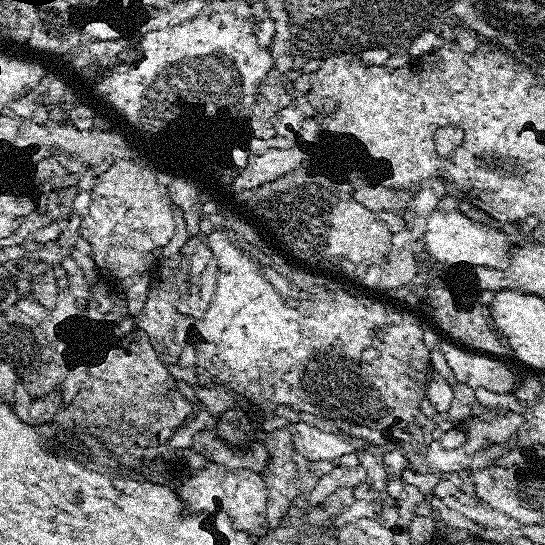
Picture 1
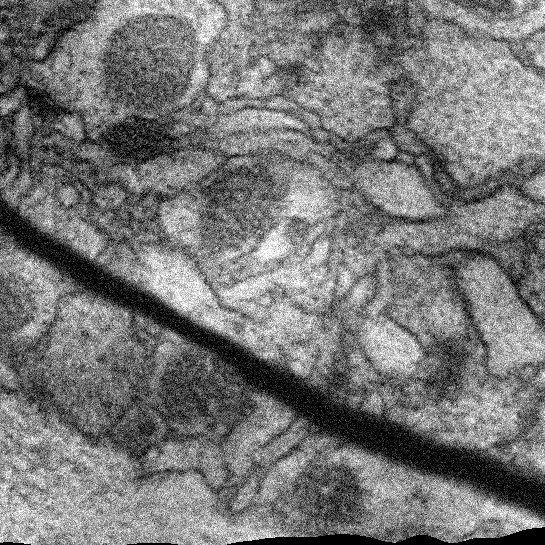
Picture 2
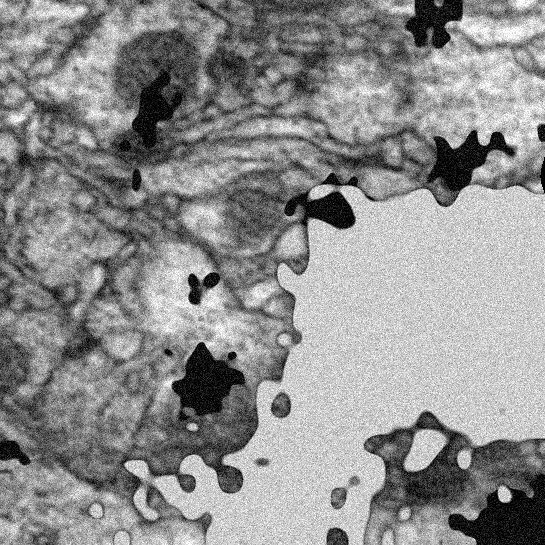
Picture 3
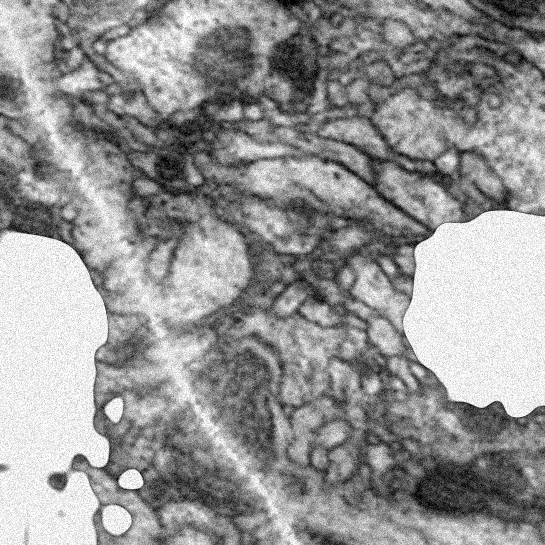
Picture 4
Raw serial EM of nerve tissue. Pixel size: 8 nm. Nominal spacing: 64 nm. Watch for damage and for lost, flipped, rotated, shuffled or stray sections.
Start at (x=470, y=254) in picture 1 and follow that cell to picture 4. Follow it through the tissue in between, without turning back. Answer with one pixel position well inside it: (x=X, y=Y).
(x=428, y=203)

